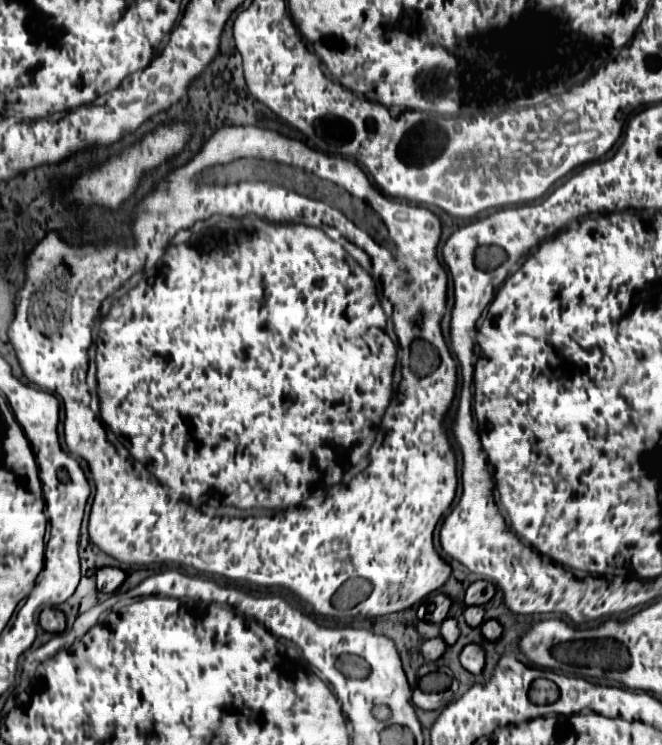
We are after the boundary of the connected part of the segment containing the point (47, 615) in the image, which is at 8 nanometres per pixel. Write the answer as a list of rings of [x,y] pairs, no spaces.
[[[44,609],[40,613],[40,625],[48,633],[62,633],[66,629],[66,617],[58,609]]]

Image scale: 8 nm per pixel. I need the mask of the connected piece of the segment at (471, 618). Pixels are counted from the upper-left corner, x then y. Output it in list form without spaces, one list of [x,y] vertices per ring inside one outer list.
[[[466,607],[464,609],[464,621],[470,627],[478,627],[484,621],[484,609],[482,607]]]

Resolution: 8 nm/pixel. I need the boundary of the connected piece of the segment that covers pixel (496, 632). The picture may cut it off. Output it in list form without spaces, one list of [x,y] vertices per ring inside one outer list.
[[[484,621],[482,625],[480,625],[480,631],[482,631],[482,637],[484,639],[488,639],[488,641],[496,641],[500,635],[502,635],[502,627],[500,627],[500,623],[498,621]]]

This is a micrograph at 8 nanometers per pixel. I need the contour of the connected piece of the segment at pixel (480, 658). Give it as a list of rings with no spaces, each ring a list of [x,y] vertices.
[[[466,645],[460,651],[458,659],[460,659],[460,665],[472,675],[478,675],[484,667],[484,651],[478,645]]]

